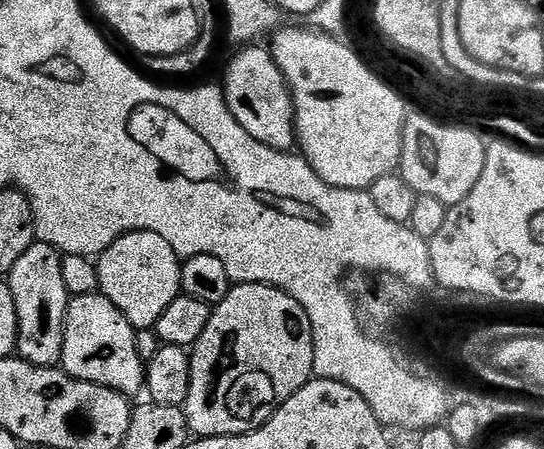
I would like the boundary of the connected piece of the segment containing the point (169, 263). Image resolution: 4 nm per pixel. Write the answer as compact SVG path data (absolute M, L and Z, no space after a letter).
M132 232L121 234L103 254L97 255L98 289L132 324L135 330L153 330L156 320L168 309L168 304L182 294L182 262L178 254L172 252L172 244L164 240L164 236L156 236L156 232Z

